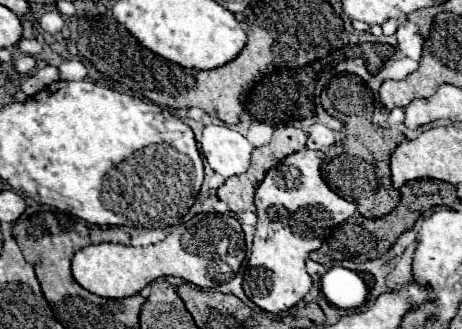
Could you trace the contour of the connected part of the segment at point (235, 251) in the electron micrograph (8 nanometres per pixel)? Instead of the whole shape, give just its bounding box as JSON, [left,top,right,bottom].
[72,214,246,299]

